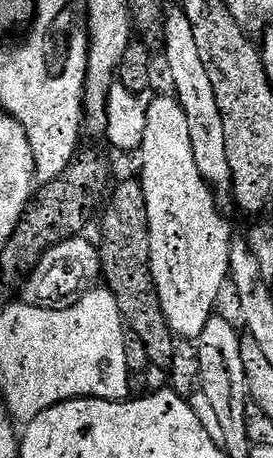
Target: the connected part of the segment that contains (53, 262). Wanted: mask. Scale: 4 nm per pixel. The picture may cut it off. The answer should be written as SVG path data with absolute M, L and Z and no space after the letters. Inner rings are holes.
M72 236L44 252L23 285L22 301L26 305L36 306L39 310L62 308L92 289L100 281L102 272L98 245L92 239L90 242L87 236Z

